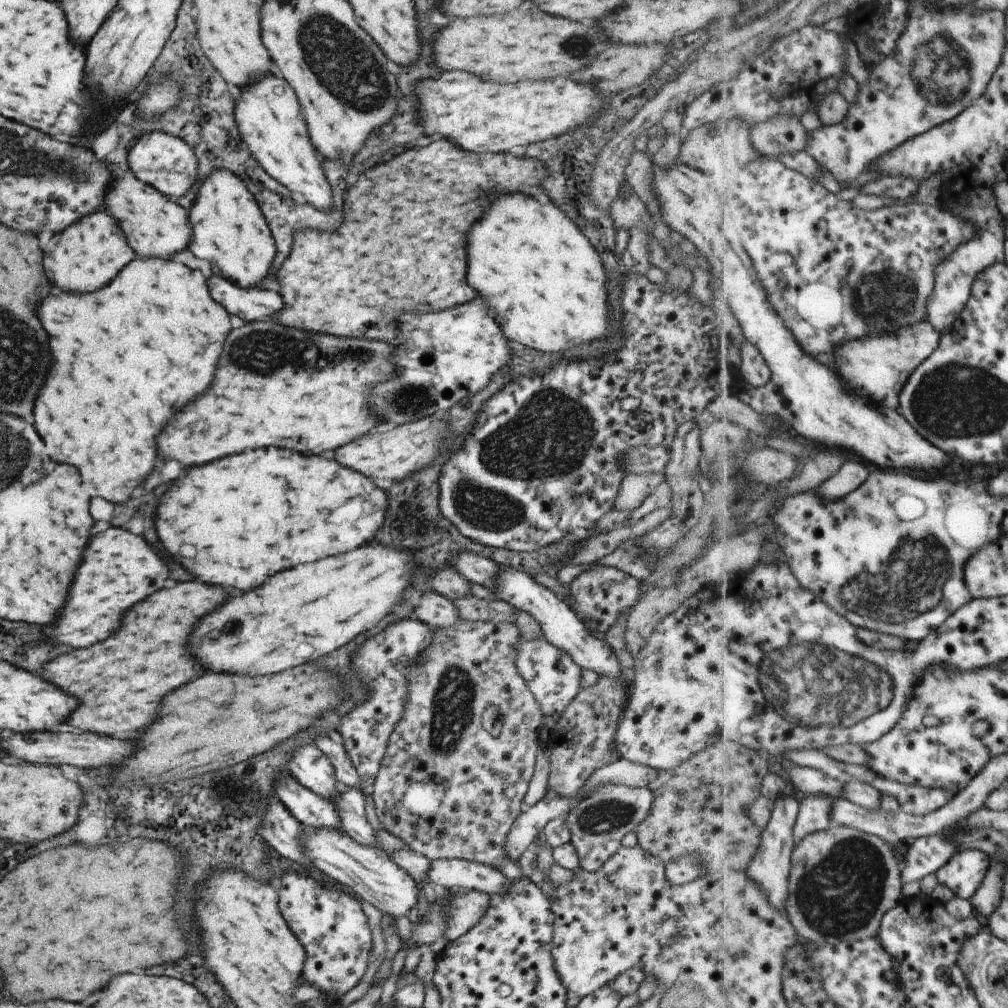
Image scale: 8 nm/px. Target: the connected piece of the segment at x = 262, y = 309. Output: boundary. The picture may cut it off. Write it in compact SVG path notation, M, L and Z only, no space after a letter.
M212 276L208 280L208 288L216 302L220 302L232 316L236 314L246 322L274 316L284 308L284 300L278 292L262 290L261 287L244 290L224 278Z

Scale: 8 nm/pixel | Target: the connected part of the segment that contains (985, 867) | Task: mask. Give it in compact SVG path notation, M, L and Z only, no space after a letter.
M962 850L937 872L939 882L955 890L958 897L972 901L987 880L992 862L984 850Z

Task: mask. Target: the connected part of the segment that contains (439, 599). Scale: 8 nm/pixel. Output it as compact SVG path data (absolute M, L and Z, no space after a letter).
M434 591L420 594L416 594L419 599L417 606L414 606L413 614L431 629L452 626L456 620L460 619L458 608L454 606L453 600Z

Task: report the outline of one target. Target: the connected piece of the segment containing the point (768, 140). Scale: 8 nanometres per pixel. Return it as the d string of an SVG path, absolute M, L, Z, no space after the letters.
M782 114L774 120L760 122L752 126L752 146L759 155L782 157L785 153L808 151L809 131L800 116Z

